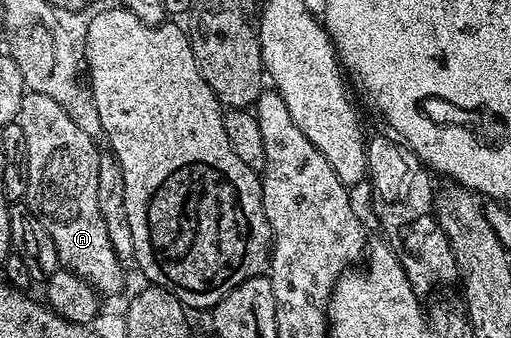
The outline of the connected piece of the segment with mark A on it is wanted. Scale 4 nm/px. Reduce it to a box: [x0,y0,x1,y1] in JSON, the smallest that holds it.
[18,92,125,294]

